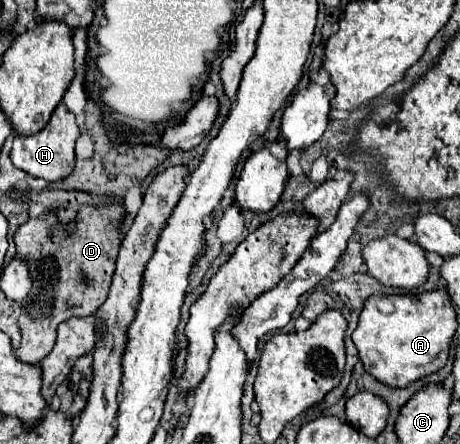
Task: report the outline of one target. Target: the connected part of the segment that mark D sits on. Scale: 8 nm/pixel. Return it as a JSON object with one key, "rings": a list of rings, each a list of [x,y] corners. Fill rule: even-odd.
{"rings":[[[109,204],[101,208],[81,206],[77,214],[77,232],[73,236],[67,236],[63,232],[53,212],[41,214],[39,218],[29,220],[17,228],[17,258],[25,260],[33,282],[31,292],[21,302],[23,310],[19,316],[19,328],[23,338],[17,350],[17,358],[21,362],[37,366],[41,358],[51,352],[57,336],[57,326],[61,322],[69,318],[91,316],[105,302],[121,246],[119,224],[123,220],[123,214],[123,204]],[[83,274],[87,276],[87,284],[81,282]]]}

